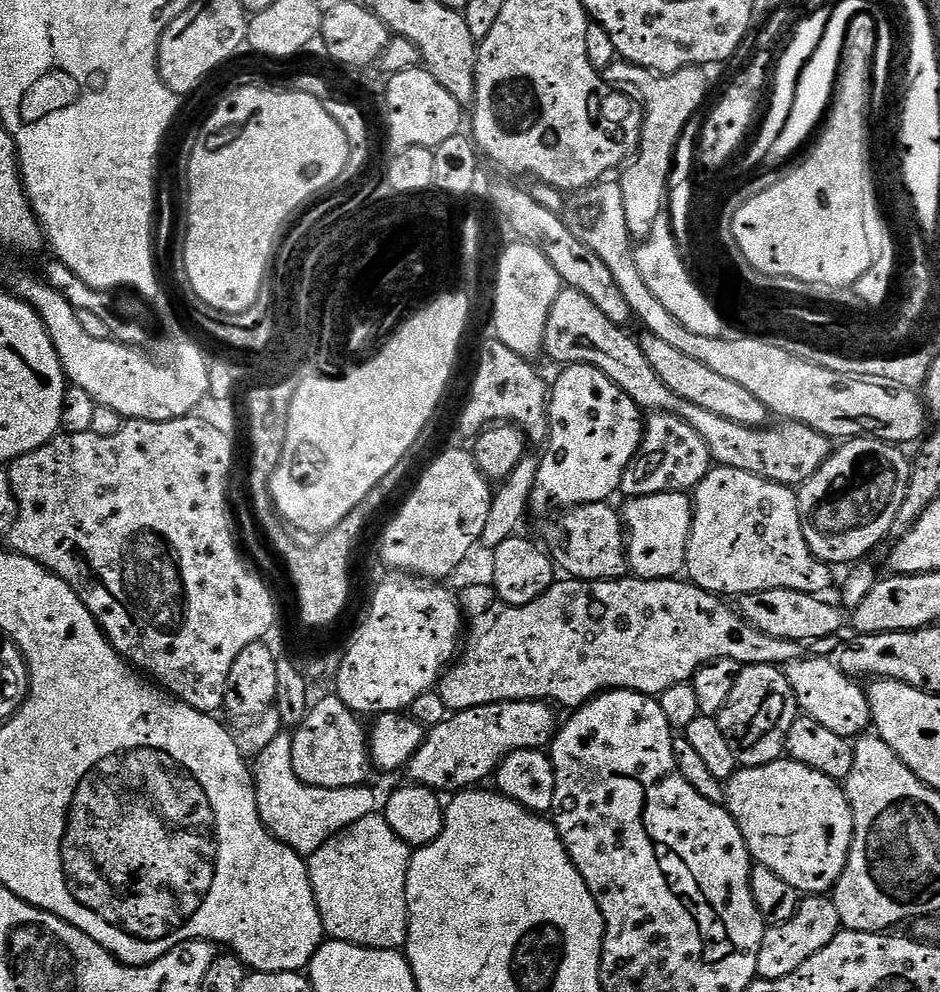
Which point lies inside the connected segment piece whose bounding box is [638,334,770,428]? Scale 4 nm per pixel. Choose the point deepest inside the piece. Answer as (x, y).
(700, 386)

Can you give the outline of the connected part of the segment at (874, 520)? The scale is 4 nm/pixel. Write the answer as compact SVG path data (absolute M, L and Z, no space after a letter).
M852 438L841 444L844 445L841 448L839 445L828 460L822 462L818 471L798 489L800 521L806 546L829 566L863 561L871 548L883 542L884 535L896 528L898 510L902 510L908 480L912 477L912 464L904 457L903 447L871 438Z

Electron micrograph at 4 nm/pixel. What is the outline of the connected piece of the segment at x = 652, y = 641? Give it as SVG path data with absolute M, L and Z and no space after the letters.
M560 578L546 589L534 602L526 606L510 606L499 599L487 583L472 584L458 592L460 611L463 619L472 623L472 629L467 629L466 643L459 653L458 659L441 675L438 691L442 702L448 707L449 713L470 710L474 706L486 706L487 704L501 704L507 700L542 700L551 702L553 705L561 704L567 710L575 710L581 704L600 695L601 692L623 690L626 692L640 692L644 696L653 698L660 697L663 692L670 690L670 686L678 686L691 681L697 670L707 664L713 664L716 660L733 660L741 666L750 664L774 664L787 666L794 660L809 655L807 643L799 640L783 640L774 638L765 632L759 632L753 624L749 624L731 603L725 602L715 592L703 592L691 582L685 582L680 578L671 580L642 580L639 578L625 578L622 580L573 580L571 578Z

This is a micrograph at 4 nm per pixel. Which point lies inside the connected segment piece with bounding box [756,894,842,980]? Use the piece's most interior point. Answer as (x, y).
(785, 946)

